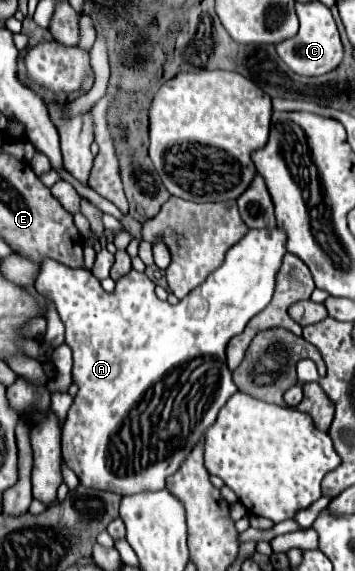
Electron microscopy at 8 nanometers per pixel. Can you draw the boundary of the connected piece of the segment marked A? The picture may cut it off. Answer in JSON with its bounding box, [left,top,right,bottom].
[35,229,285,495]

